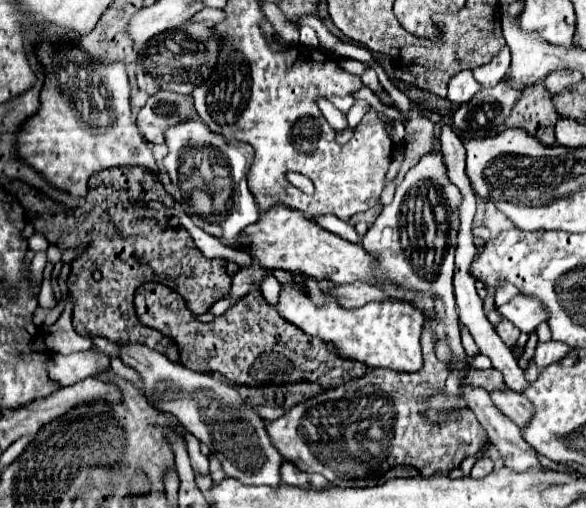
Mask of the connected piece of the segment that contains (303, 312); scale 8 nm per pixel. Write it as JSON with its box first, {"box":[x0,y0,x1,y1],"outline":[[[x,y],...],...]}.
{"box":[278,284,424,372],"outline":[[[304,284],[286,286],[280,292],[278,314],[298,326],[302,332],[310,336],[318,336],[324,342],[330,342],[340,350],[342,356],[364,362],[370,368],[390,368],[400,372],[418,372],[422,360],[420,352],[420,328],[424,324],[424,316],[418,308],[408,302],[368,302],[356,310],[344,310],[336,304],[336,300],[328,298],[324,308],[316,308],[310,298],[302,292]]]}

